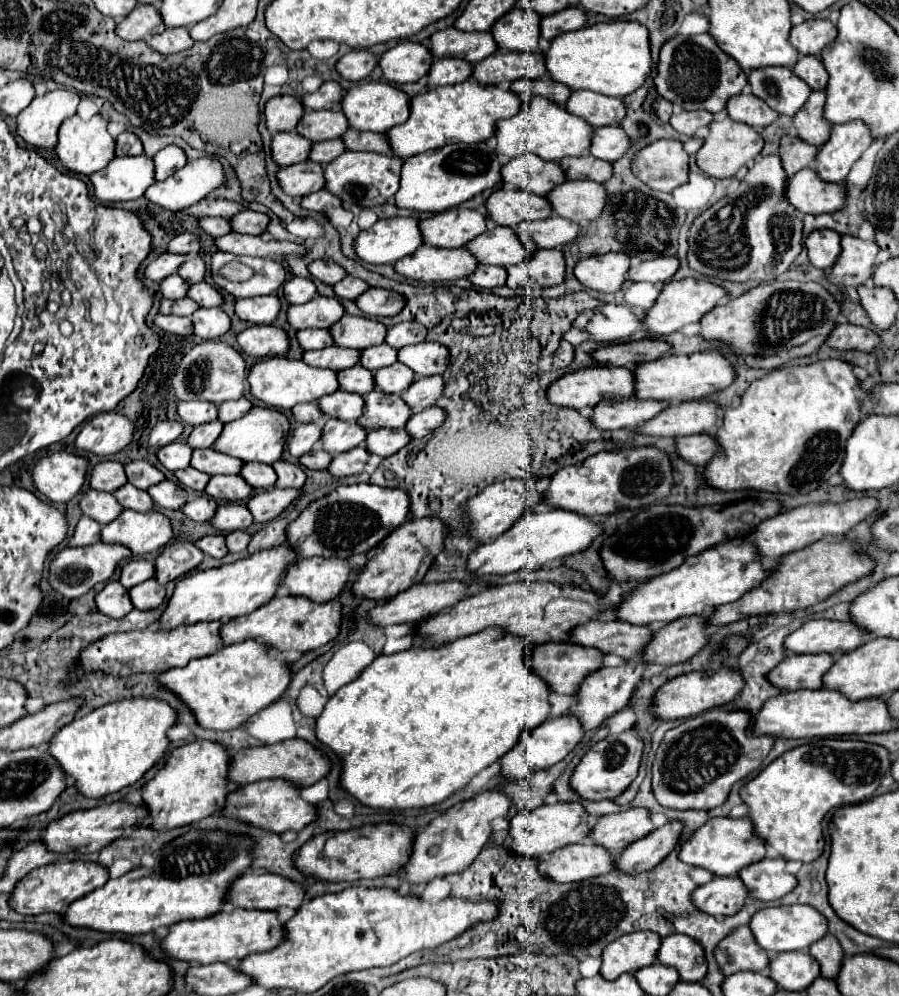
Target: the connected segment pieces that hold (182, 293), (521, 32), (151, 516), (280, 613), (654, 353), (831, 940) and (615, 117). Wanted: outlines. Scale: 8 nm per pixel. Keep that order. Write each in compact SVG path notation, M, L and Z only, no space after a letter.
M174 273L174 275L168 275L160 283L160 287L162 287L162 295L164 297L168 297L168 299L180 299L180 297L186 297L186 291L188 291L190 285L178 273Z
M514 7L498 19L492 27L494 41L500 49L520 51L520 53L534 53L538 51L540 39L540 15L530 9Z
M124 509L120 517L102 527L100 535L104 543L122 543L136 557L142 557L164 547L174 537L174 531L170 519L158 511L136 513Z
M276 595L264 607L258 607L248 615L230 619L222 627L222 639L226 645L232 645L246 639L262 637L264 643L276 647L278 651L310 651L336 639L340 633L340 625L342 625L340 601L310 603L310 599L294 599L294 595Z
M640 339L640 341L600 347L598 351L594 351L594 359L602 365L614 363L616 367L636 367L636 363L646 363L664 357L670 349L672 345L662 339Z
M828 933L818 943L814 943L810 947L810 955L814 955L814 959L818 959L818 963L822 967L822 977L828 977L828 979L838 977L838 971L842 969L842 961L844 961L844 951L834 935Z
M574 91L566 103L566 109L584 117L594 127L618 125L626 115L626 107L620 97L606 97L594 91Z

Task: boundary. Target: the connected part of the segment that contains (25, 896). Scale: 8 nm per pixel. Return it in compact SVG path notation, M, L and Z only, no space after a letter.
M80 859L50 863L50 865L30 871L24 879L20 879L16 883L16 889L10 897L10 905L16 913L24 913L24 915L38 915L38 913L46 913L46 911L62 913L62 911L66 911L66 907L70 903L74 903L82 895L88 895L90 891L102 887L108 879L110 879L108 867L104 867L100 863L80 861Z

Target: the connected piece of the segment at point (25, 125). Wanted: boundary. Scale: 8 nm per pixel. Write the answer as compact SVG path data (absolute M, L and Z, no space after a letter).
M56 89L42 97L34 97L18 115L18 135L34 147L52 149L60 123L76 113L78 103L80 95L68 89Z

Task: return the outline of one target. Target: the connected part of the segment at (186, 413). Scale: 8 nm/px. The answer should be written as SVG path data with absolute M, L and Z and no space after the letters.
M190 401L190 403L178 403L178 415L182 419L182 423L188 425L202 425L208 421L216 421L218 419L218 407L214 403L198 403L198 401Z

